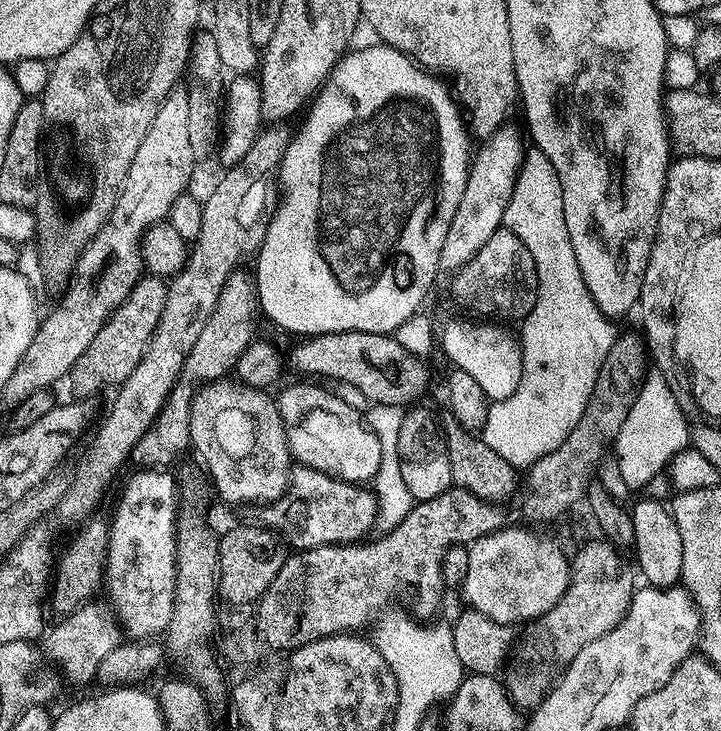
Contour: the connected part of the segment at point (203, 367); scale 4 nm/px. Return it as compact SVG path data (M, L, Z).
M238 270L233 273L233 276L228 279L226 286L223 287L223 292L218 298L218 306L214 306L214 314L210 314L209 320L206 322L206 327L202 329L202 334L198 334L198 342L194 342L194 350L190 350L190 354L186 354L184 356L184 365L182 366L182 370L180 371L180 377L176 379L176 385L172 387L170 390L170 394L166 398L166 402L162 406L162 410L156 417L154 418L154 422L149 426L148 429L142 434L140 438L138 438L138 442L132 448L132 454L130 457L131 463L136 463L135 466L137 469L140 470L164 470L167 469L169 466L168 464L172 464L175 462L176 459L179 458L180 455L183 454L184 451L189 451L190 448L190 410L192 409L192 399L196 397L197 391L204 387L205 384L214 384L217 380L222 380L227 377L229 373L235 369L236 363L238 363L241 354L245 350L247 350L248 345L253 343L254 336L252 336L252 319L258 316L258 301L256 299L256 285L254 283L253 277L251 275L248 276L244 273L244 270Z

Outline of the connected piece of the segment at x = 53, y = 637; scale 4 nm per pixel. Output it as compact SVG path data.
M96 603L83 604L81 608L67 613L53 628L51 625L43 637L43 651L59 665L67 679L69 676L72 680L95 681L98 666L102 666L102 658L106 658L110 650L122 643L122 628L118 623L117 613L107 603Z

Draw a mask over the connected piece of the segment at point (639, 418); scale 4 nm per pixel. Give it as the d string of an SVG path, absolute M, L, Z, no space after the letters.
M649 371L636 394L636 401L628 408L626 422L614 445L614 455L626 478L629 490L644 490L650 478L669 467L676 453L690 444L690 423L684 417L668 380L660 372Z

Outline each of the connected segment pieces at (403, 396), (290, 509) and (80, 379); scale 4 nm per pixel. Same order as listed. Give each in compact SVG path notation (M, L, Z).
M331 332L321 336L309 336L301 339L289 354L288 360L296 372L301 372L304 378L320 378L337 380L340 384L349 384L356 392L361 392L366 399L372 400L373 405L399 404L405 405L406 400L412 399L420 392L421 380L424 372L420 369L421 361L411 356L407 350L397 342L392 334L370 334L369 332Z
M304 465L293 469L288 491L276 501L274 511L275 535L292 550L317 548L323 544L360 542L378 524L375 491L359 484L347 484L344 480Z
M141 275L122 302L122 306L114 310L114 314L104 323L102 330L98 330L94 342L86 346L86 354L82 354L82 358L78 358L78 362L72 367L70 381L72 380L78 391L92 396L103 386L104 380L109 380L113 386L119 386L126 382L126 378L130 378L130 374L134 374L134 366L142 362L162 318L167 293L168 284L161 277Z

